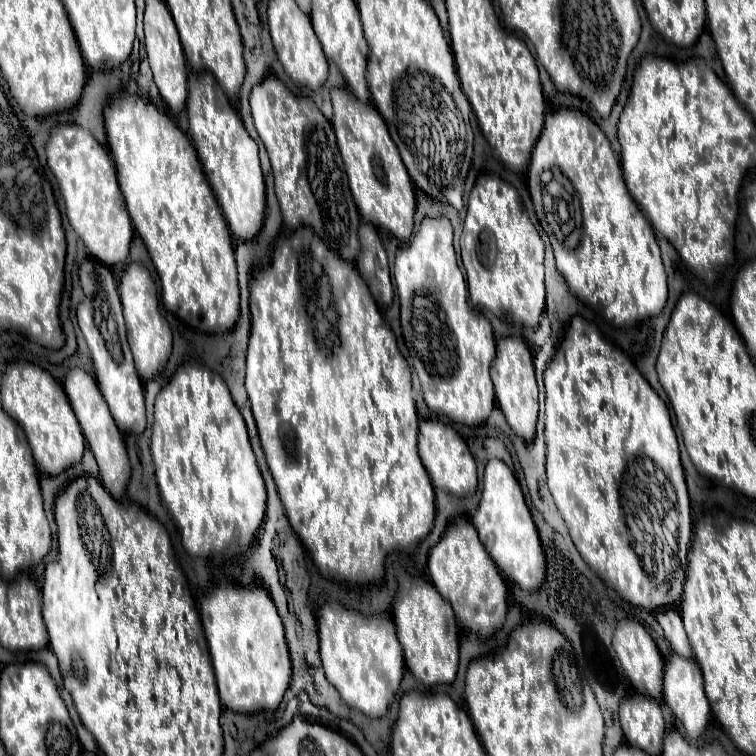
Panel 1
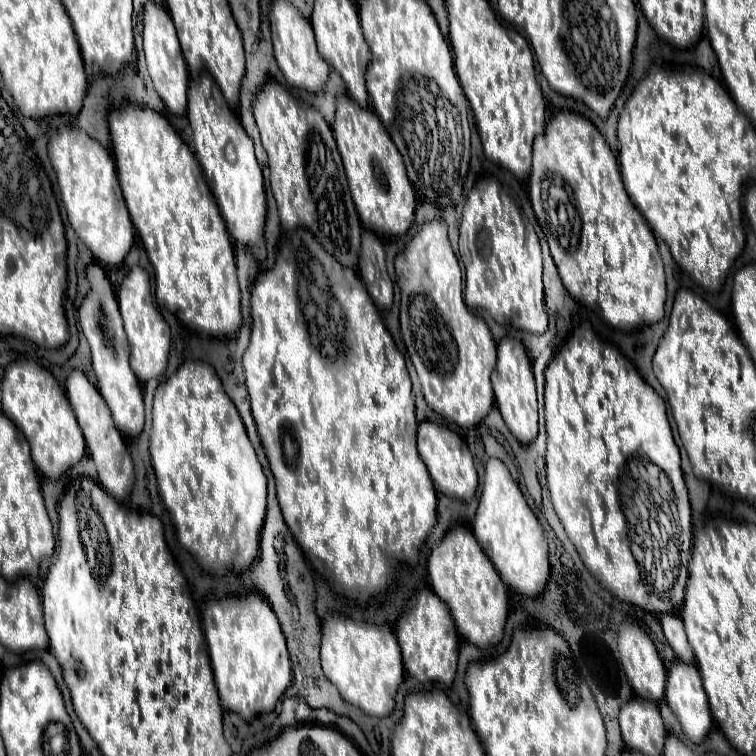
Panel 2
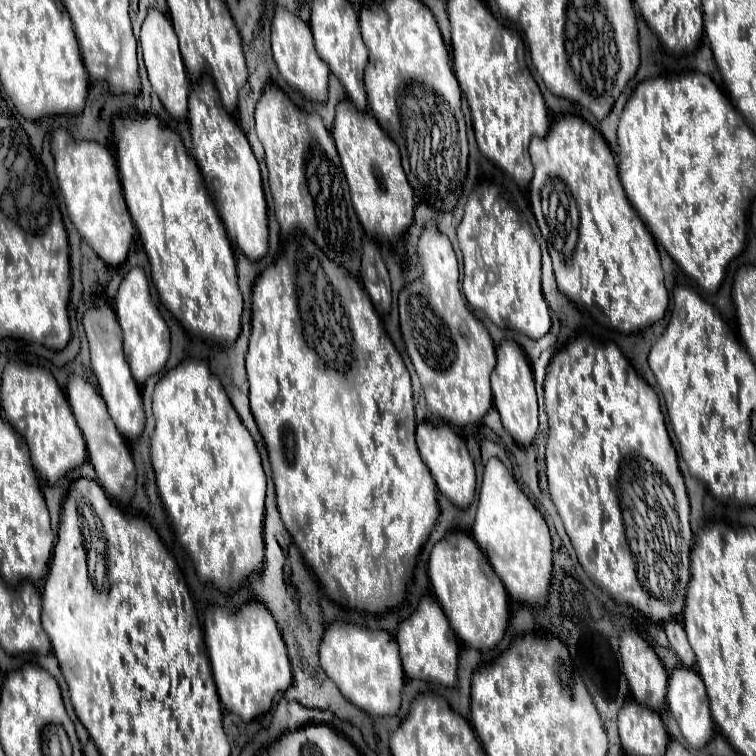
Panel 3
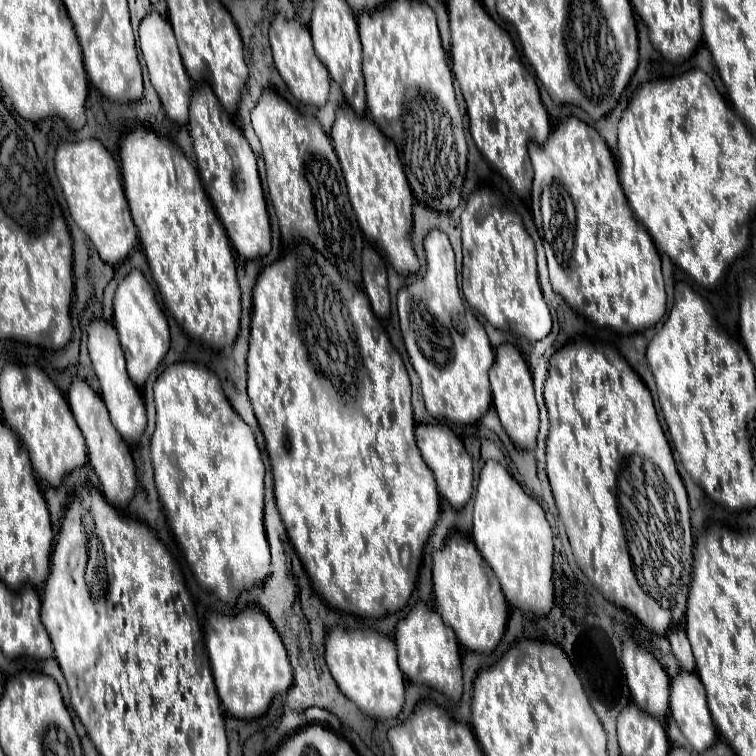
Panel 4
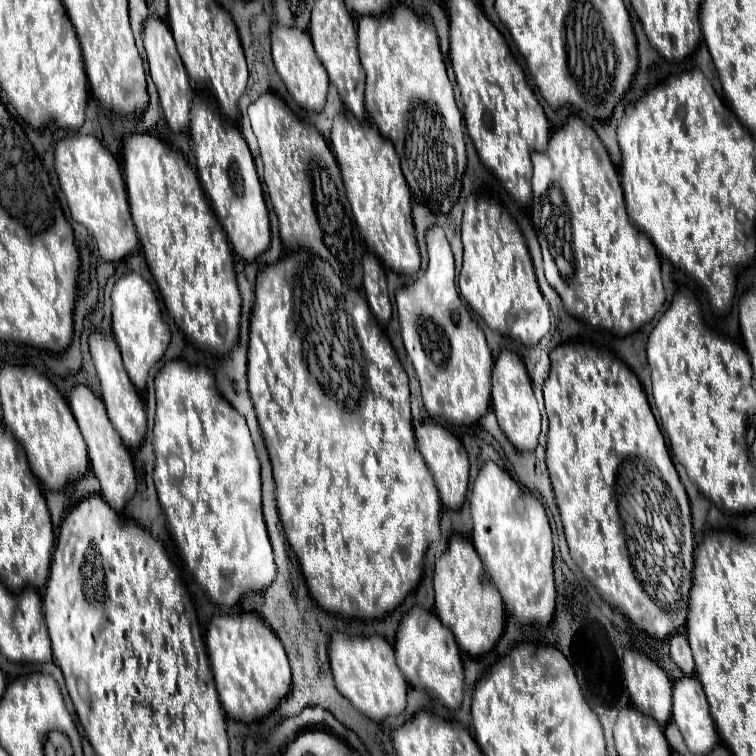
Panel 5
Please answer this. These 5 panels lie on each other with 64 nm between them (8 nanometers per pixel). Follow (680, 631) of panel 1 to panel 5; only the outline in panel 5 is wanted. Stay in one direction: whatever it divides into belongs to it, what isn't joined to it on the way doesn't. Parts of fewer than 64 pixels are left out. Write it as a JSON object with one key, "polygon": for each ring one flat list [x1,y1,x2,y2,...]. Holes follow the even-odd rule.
{"polygon":[[674,634,670,638,670,658,676,662,676,666,686,674,692,676,694,674,694,660,692,660,692,652,688,648,688,640,682,634]]}

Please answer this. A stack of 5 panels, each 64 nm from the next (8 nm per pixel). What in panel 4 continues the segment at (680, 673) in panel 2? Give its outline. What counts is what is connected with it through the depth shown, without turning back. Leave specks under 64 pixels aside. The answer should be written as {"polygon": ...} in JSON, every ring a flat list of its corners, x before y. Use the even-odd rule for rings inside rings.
{"polygon":[[680,672,672,678,670,712,696,752,704,752,714,746,718,732,708,712,704,686,694,672]]}

